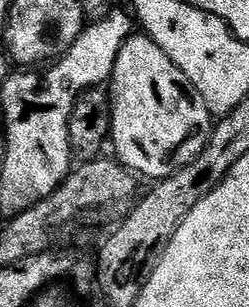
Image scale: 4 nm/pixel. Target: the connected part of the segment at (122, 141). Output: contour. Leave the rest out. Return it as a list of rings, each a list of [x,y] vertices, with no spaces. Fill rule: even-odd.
[[[142,32],[132,33],[131,37],[121,48],[117,56],[117,64],[111,73],[109,83],[109,97],[111,99],[111,132],[110,145],[115,145],[114,157],[122,165],[136,175],[158,180],[173,176],[181,168],[193,164],[197,156],[207,147],[207,141],[211,139],[213,129],[213,115],[207,109],[207,105],[199,99],[187,85],[187,78],[157,48],[152,38]]]

